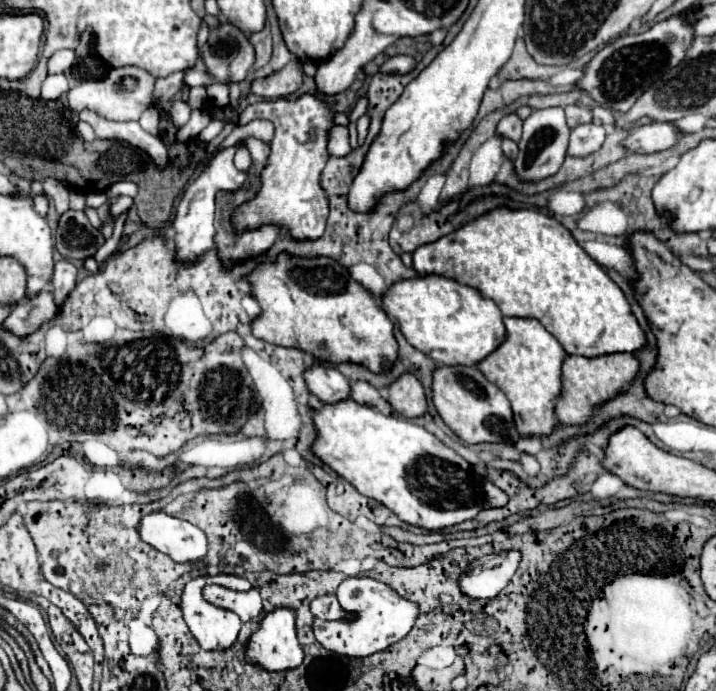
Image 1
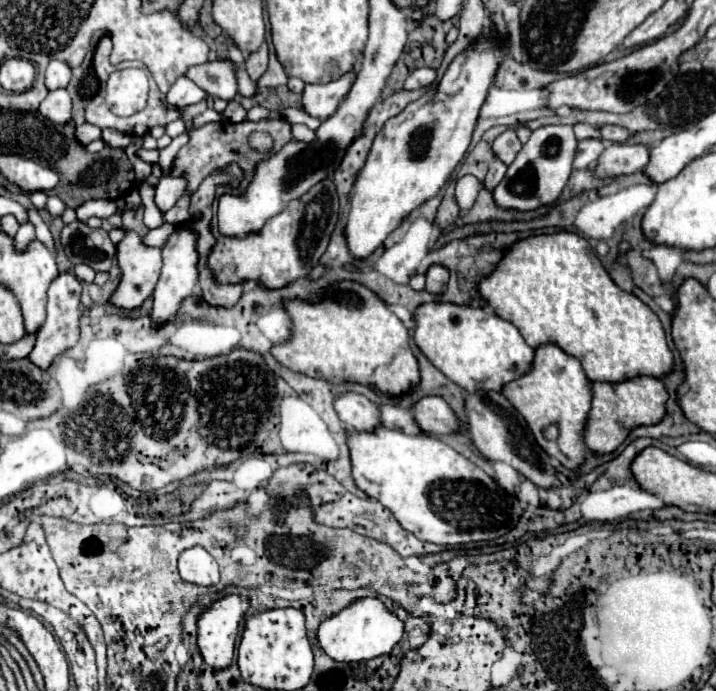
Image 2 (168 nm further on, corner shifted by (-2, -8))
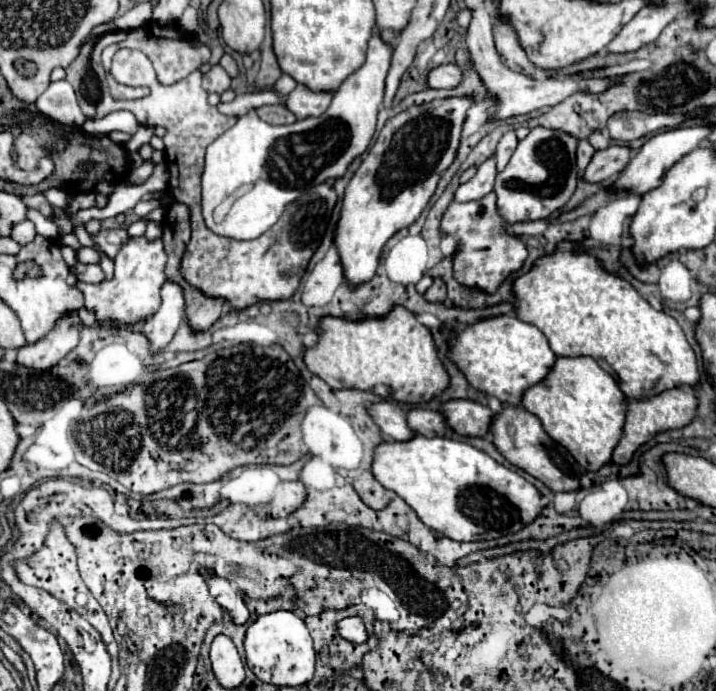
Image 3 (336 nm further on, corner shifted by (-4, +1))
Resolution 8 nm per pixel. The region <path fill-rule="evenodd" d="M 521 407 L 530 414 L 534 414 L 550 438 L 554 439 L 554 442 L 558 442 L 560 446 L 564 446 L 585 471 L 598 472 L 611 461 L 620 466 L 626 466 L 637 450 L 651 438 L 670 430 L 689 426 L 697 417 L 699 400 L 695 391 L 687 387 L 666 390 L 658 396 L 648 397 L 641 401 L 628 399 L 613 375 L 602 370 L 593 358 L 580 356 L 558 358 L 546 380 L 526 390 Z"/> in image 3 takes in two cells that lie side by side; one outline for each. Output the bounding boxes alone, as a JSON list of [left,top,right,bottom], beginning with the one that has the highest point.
[[521,356,628,472],[612,387,699,466]]

